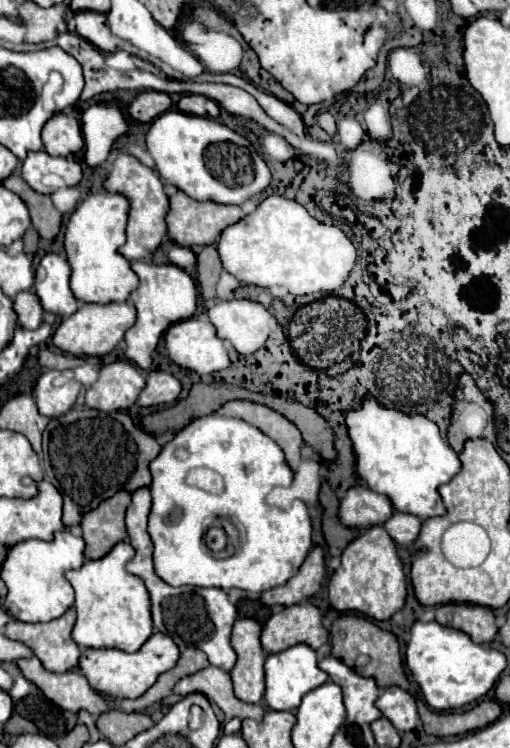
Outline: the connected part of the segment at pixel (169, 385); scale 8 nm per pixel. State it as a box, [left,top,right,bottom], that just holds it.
[136,370,182,406]

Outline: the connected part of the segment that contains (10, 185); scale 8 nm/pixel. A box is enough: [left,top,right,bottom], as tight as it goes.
[2,174,62,240]

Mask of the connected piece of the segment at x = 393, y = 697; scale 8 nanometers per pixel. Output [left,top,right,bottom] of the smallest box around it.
[376,686,418,732]

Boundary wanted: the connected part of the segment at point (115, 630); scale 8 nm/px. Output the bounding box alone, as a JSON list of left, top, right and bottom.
[68,542,152,652]

